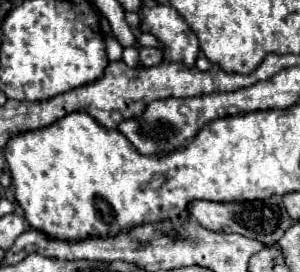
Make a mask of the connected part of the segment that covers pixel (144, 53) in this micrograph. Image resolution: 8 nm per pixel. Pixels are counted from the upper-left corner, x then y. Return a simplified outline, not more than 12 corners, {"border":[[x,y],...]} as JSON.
{"border":[[140,47],[140,63],[154,67],[164,61],[160,49]]}

